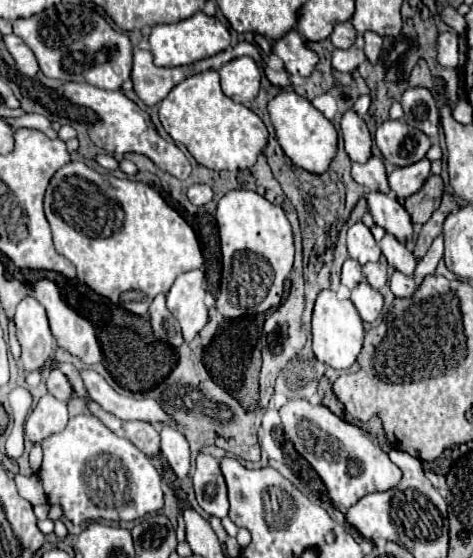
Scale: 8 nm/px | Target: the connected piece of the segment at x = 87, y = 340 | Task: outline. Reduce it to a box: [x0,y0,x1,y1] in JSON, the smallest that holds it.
[27,279,103,365]

